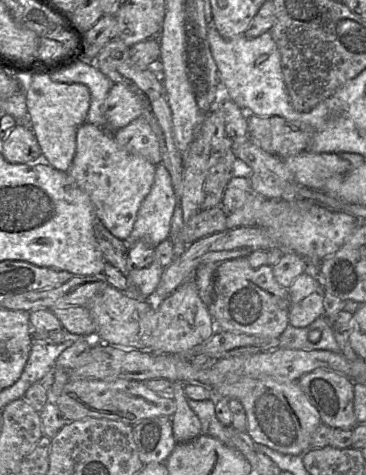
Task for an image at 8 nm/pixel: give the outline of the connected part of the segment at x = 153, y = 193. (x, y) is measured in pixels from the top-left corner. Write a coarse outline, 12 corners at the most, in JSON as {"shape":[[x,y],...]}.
{"shape":[[156,166],[127,246],[171,238],[178,201],[171,175]]}

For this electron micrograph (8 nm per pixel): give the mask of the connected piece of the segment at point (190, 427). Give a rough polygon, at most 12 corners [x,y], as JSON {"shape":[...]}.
{"shape":[[174,382],[172,431],[177,443],[202,434],[201,422],[187,403],[184,384]]}

